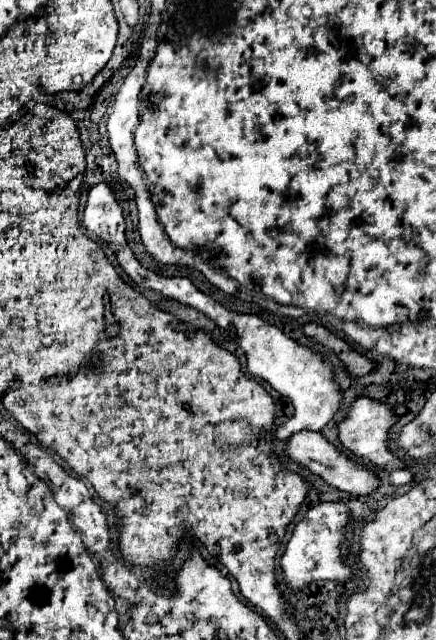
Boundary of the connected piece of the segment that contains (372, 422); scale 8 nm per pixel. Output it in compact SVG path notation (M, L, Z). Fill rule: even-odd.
M358 397L346 411L346 417L342 419L342 423L338 423L338 441L344 445L344 449L348 449L350 453L354 453L358 459L368 461L370 465L378 465L378 467L388 467L388 465L400 465L400 459L394 457L386 445L386 437L388 437L388 429L396 423L396 415L382 403L368 399L368 397Z

